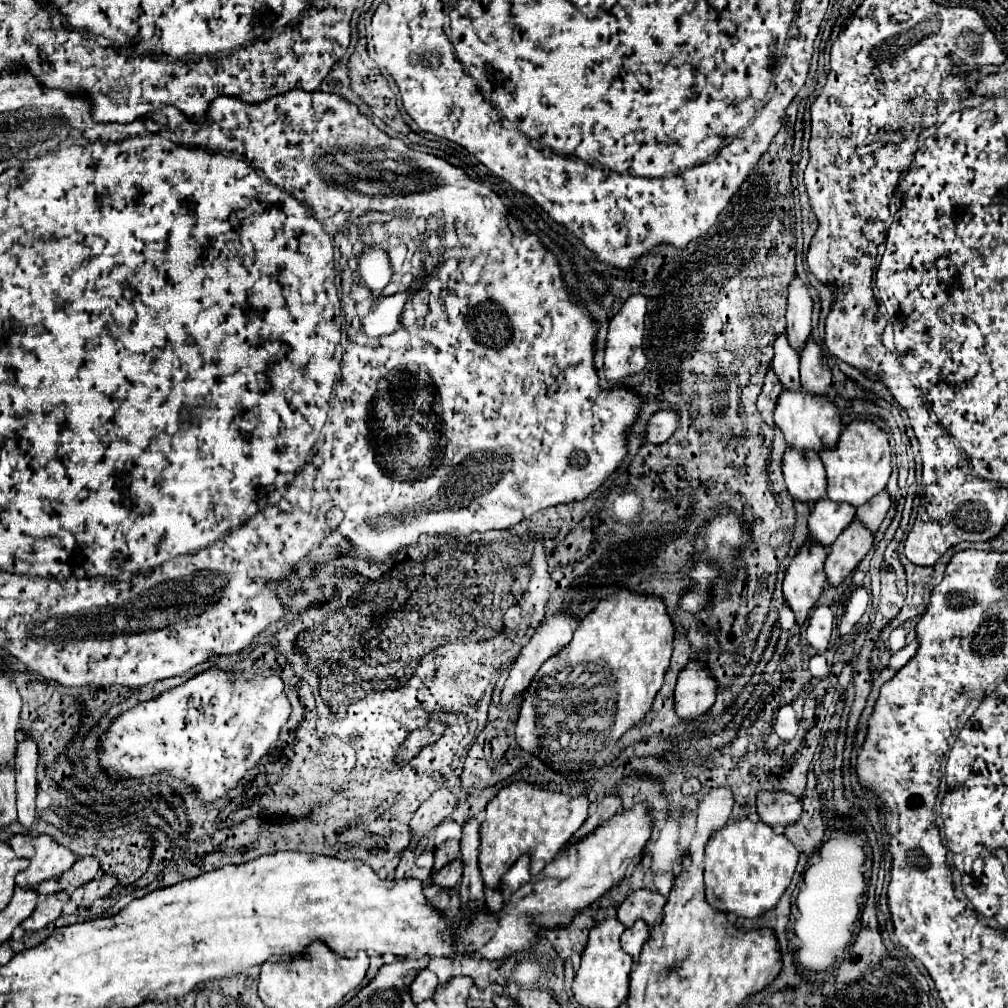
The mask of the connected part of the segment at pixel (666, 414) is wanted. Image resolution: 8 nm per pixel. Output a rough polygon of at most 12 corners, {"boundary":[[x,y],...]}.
{"boundary":[[658,411],[646,427],[648,443],[664,443],[680,427],[680,413]]}

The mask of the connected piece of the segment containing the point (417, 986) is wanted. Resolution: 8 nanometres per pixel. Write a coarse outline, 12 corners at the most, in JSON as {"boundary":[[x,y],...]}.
{"boundary":[[428,969],[420,971],[410,985],[412,1001],[430,999],[438,977]]}

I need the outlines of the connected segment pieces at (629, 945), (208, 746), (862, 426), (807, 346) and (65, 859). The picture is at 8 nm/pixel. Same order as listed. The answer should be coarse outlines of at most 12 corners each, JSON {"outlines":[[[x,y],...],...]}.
{"outlines":[[[636,921],[622,933],[622,949],[640,957],[648,941],[648,925]],[[214,667],[116,717],[112,779],[166,773],[204,803],[278,743],[278,675]],[[852,421],[820,453],[828,497],[864,505],[886,489],[888,435]],[[808,337],[800,351],[802,389],[826,395],[830,367]],[[14,833],[10,845],[30,859],[16,885],[34,889],[76,861],[50,835]]]}

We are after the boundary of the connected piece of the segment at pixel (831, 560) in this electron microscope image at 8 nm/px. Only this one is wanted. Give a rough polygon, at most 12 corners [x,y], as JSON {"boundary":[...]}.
{"boundary":[[852,521],[832,543],[828,583],[840,585],[864,559],[874,533]]}

